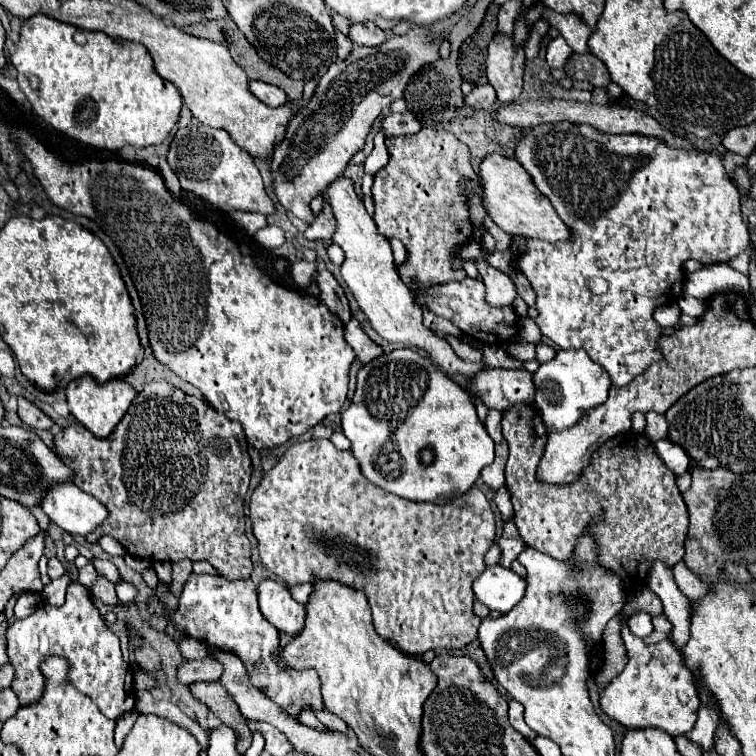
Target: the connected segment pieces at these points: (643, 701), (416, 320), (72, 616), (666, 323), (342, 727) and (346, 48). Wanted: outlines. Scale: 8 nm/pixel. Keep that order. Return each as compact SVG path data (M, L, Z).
M627 619L621 621L621 637L627 647L629 663L625 669L603 689L601 709L607 717L615 719L627 729L645 729L655 727L671 737L685 735L697 719L699 695L691 683L691 673L685 667L683 657L669 641L655 645L645 645L639 637L629 631Z
M341 175L321 193L321 197L331 205L333 217L337 221L337 229L331 241L337 243L345 253L341 277L351 289L361 311L367 315L371 327L391 343L413 343L417 349L425 349L443 373L471 373L471 367L479 367L479 363L461 361L443 337L437 337L427 327L423 327L421 309L415 307L413 295L401 281L393 263L391 243L387 237L377 233L373 217L365 211L361 197L355 193L355 183L349 177Z
M71 583L67 589L67 599L61 607L41 603L37 611L25 619L15 619L7 627L7 655L15 667L15 677L11 689L17 693L21 705L31 705L43 697L39 689L39 659L57 655L67 659L67 677L79 693L95 701L99 711L109 719L119 719L135 707L133 673L121 657L119 639L107 629L99 611L95 609L87 587L81 583Z
M677 303L673 305L663 305L655 311L655 321L661 325L661 327L675 327L679 323L679 317L681 317L681 309Z
M327 709L317 711L315 715L317 715L317 719L319 719L325 727L329 727L329 729L335 729L335 731L339 731L339 733L347 733L347 731L349 731L347 725L345 725L345 721L341 721L337 715L333 715L333 713L327 711Z
M337 33L337 57L345 59L351 53L351 47L353 47L351 39L347 35L343 35L343 33Z

